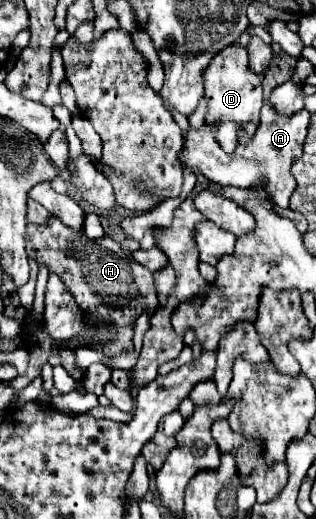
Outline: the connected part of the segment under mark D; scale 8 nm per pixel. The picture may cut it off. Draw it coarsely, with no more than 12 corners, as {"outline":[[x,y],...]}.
{"outline":[[228,45],[206,69],[206,121],[226,153],[254,133],[262,81]]}

